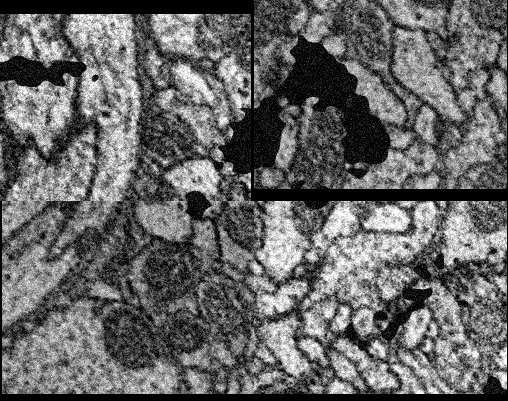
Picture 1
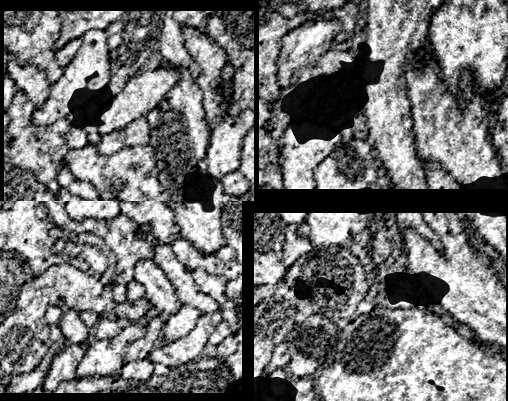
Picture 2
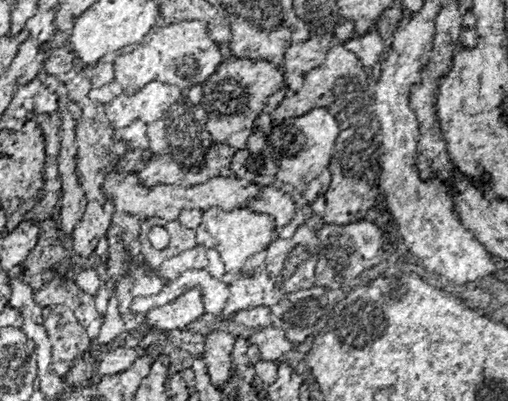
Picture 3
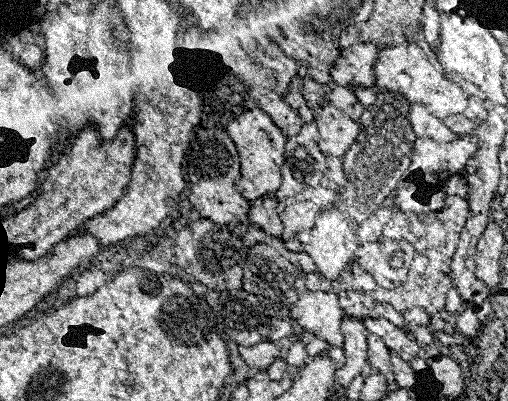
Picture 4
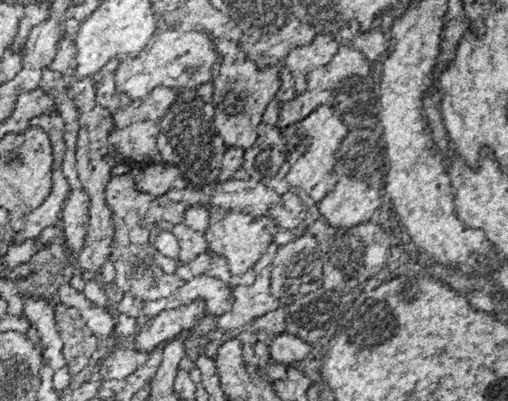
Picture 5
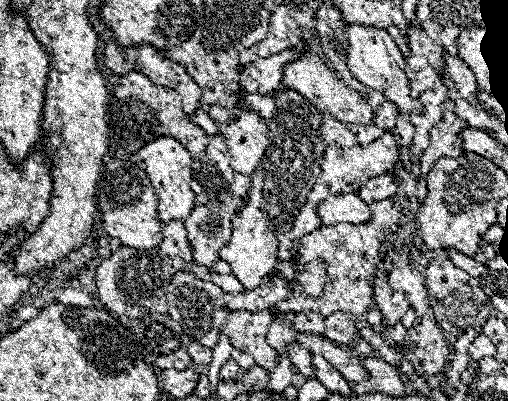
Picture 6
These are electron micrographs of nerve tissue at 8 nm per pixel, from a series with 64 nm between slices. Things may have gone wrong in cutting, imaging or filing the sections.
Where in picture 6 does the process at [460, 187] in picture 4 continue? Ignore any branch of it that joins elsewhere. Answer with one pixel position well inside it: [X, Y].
[382, 187]

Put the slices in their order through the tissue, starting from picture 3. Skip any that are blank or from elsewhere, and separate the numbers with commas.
3, 5, 4, 6, 1, 2

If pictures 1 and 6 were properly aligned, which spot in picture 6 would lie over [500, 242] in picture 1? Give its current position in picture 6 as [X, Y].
[470, 233]

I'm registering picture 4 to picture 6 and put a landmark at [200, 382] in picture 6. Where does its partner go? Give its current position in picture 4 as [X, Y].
[270, 362]

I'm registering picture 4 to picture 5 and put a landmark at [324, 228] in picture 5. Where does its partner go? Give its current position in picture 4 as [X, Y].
[243, 227]

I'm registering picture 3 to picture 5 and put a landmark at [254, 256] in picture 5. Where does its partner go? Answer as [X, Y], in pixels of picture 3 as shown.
[247, 254]

